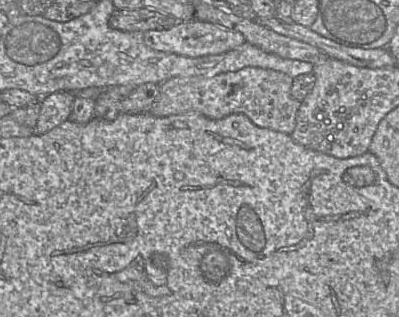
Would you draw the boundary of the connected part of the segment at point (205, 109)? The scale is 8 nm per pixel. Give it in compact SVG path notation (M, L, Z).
M245 67L213 77L173 77L160 83L160 94L150 114L166 117L197 112L218 120L234 113L246 115L255 125L290 135L296 126L299 101L291 95L293 78L279 71Z

